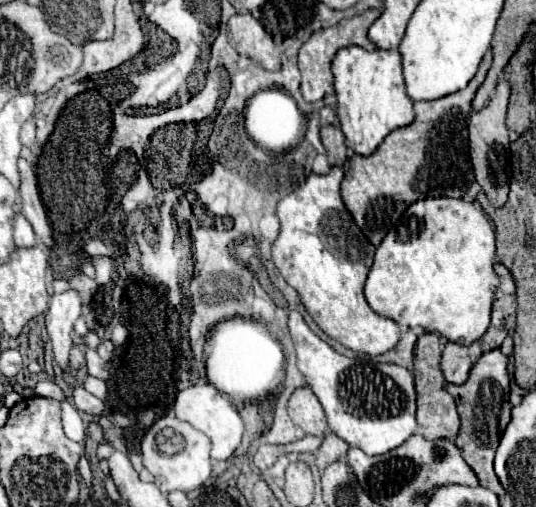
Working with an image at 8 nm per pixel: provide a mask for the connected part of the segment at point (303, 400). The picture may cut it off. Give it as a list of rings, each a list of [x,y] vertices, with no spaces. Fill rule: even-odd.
[[[307,386],[297,388],[289,398],[289,416],[305,434],[325,436],[327,432],[327,418],[323,406]]]

